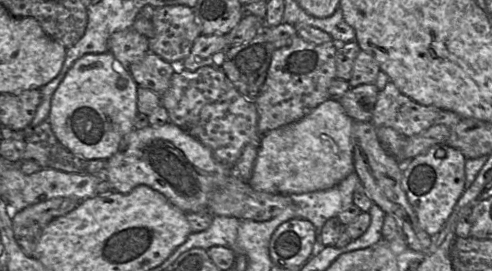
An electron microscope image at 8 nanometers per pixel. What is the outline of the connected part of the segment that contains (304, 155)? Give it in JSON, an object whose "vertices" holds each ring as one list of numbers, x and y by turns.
{"vertices":[[338,101,323,102,302,119,263,135,248,184,270,194,303,194,330,189,354,172,352,120]]}

